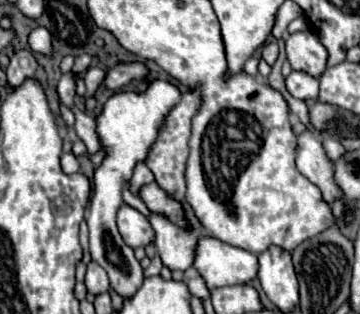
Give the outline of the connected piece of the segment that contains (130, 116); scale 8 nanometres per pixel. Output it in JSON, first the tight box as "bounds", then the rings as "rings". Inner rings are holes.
{"bounds":[87,80,181,296],"rings":[[[149,80],[143,92],[121,90],[109,96],[95,118],[95,124],[97,124],[95,130],[97,130],[101,148],[105,148],[105,158],[95,168],[95,174],[93,174],[93,196],[91,196],[89,214],[87,214],[89,250],[91,250],[91,258],[99,266],[105,268],[105,272],[109,274],[111,286],[121,296],[131,296],[131,292],[135,292],[135,288],[139,288],[139,284],[143,282],[143,268],[139,266],[139,260],[135,258],[133,248],[129,248],[123,242],[117,230],[117,210],[125,204],[123,188],[125,188],[125,182],[131,180],[135,166],[147,160],[151,146],[155,144],[159,132],[165,126],[165,118],[179,104],[179,100],[181,100],[179,86],[167,80]]]}

